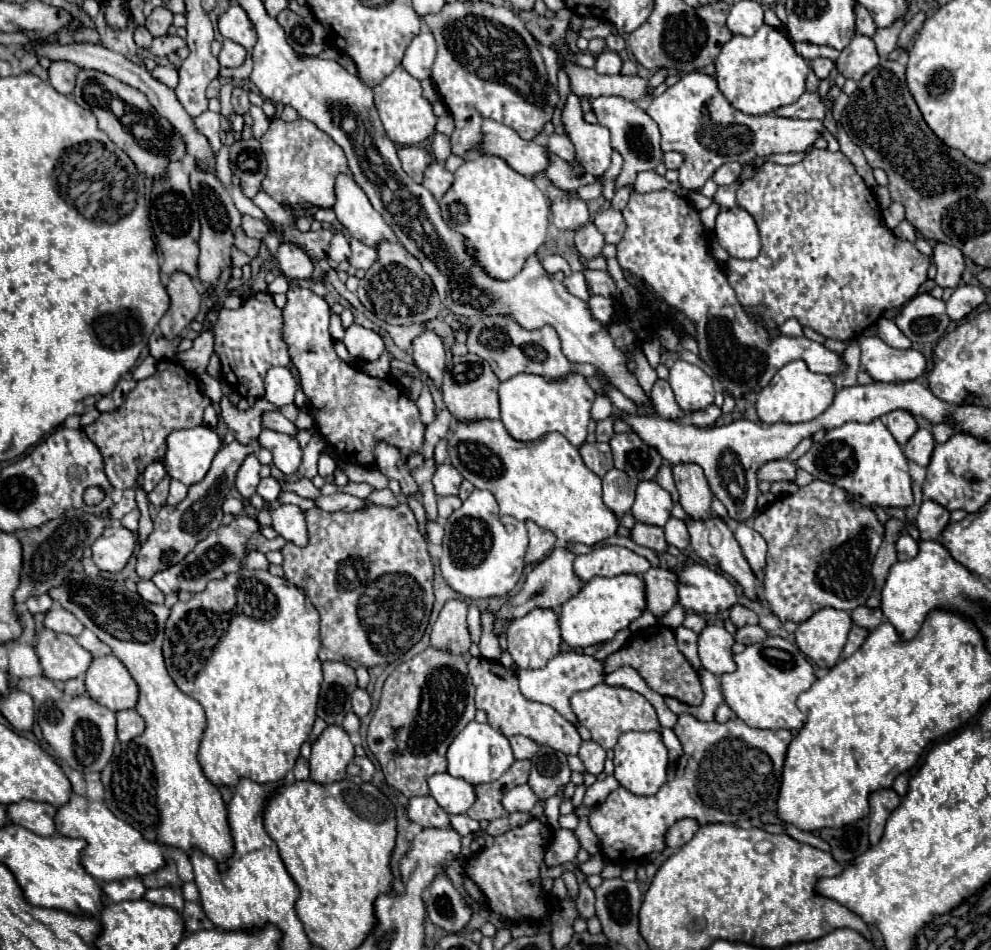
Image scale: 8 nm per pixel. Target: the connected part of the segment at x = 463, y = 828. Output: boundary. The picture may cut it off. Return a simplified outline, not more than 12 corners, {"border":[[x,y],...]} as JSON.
{"border":[[453,815],[451,829],[461,837],[479,829],[479,821]]}

